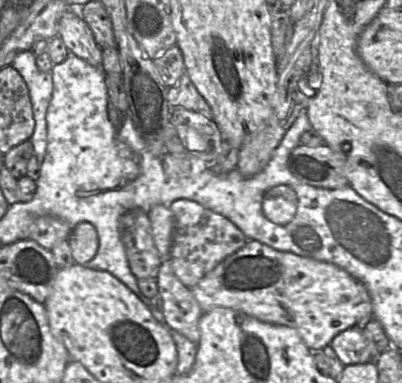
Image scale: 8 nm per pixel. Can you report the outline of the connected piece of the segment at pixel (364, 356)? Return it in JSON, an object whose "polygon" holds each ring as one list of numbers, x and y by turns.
{"polygon":[[354,326,337,334,330,346,344,366,376,363,379,352,366,337,363,326]]}

